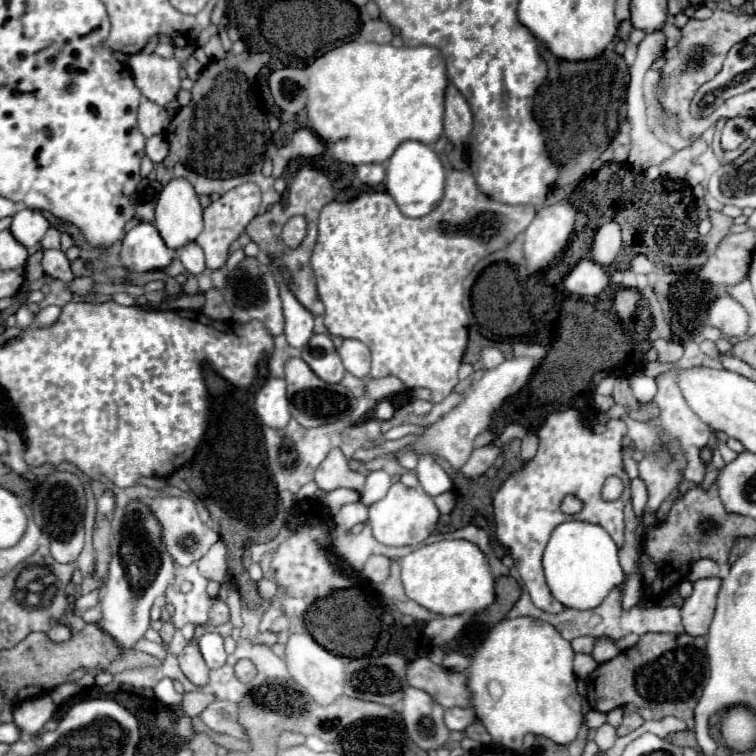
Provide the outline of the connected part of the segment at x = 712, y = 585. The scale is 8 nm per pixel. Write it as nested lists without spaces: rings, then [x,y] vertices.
[[[705,577],[693,583],[693,593],[689,599],[685,599],[681,615],[683,615],[683,627],[687,635],[707,635],[713,613],[715,613],[715,601],[721,587],[719,577]]]

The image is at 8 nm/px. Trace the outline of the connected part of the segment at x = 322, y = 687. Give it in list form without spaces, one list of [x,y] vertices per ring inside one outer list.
[[[307,631],[291,633],[285,643],[285,665],[291,673],[291,679],[299,683],[317,703],[327,705],[343,695],[345,681],[345,661],[339,655],[333,655],[325,647],[321,647]]]

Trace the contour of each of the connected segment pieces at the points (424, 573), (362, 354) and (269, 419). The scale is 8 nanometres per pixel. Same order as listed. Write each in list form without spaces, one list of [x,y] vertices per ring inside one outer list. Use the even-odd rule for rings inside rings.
[[[451,539],[423,545],[401,557],[399,567],[407,597],[435,615],[475,615],[493,603],[495,577],[491,575],[483,551],[471,541]]]
[[[345,339],[343,345],[339,347],[339,355],[343,359],[343,365],[349,373],[355,377],[367,377],[371,369],[371,355],[369,347],[357,339]]]
[[[269,377],[265,385],[253,393],[253,409],[259,415],[259,419],[275,429],[281,429],[291,419],[289,415],[289,401],[285,395],[285,379]]]

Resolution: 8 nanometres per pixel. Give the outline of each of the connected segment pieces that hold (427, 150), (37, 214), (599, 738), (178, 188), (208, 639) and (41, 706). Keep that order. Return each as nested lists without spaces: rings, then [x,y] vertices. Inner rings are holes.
[[[403,141],[395,149],[395,153],[389,157],[385,171],[387,171],[385,189],[387,189],[387,193],[391,193],[391,197],[395,199],[397,207],[401,209],[403,215],[423,217],[429,211],[433,211],[433,207],[437,207],[437,203],[443,197],[445,167],[441,163],[441,157],[425,143]]]
[[[21,209],[15,213],[13,217],[13,223],[11,223],[11,233],[13,237],[23,243],[25,247],[33,247],[37,245],[45,231],[49,229],[49,221],[43,217],[41,211],[31,211],[31,209]]]
[[[609,723],[601,725],[597,731],[595,731],[595,743],[599,745],[601,751],[607,751],[617,739],[617,733],[615,733],[615,727],[611,727]]]
[[[177,177],[177,179],[171,179],[159,193],[159,199],[157,199],[157,207],[155,207],[155,219],[153,224],[157,227],[157,231],[161,233],[165,245],[169,249],[181,249],[185,243],[189,241],[195,241],[197,235],[201,233],[201,227],[203,227],[203,217],[201,217],[203,209],[199,205],[199,197],[193,189],[193,185],[183,179],[183,177]]]
[[[215,631],[205,633],[199,639],[199,649],[201,649],[201,655],[203,655],[209,669],[217,669],[217,667],[225,665],[227,653],[223,647],[223,637],[219,633],[215,633]]]
[[[49,693],[45,695],[39,695],[39,697],[33,697],[25,703],[21,703],[17,707],[17,711],[13,713],[13,719],[17,723],[17,727],[21,727],[23,733],[37,733],[45,721],[49,721],[55,713],[55,703],[51,699]]]

